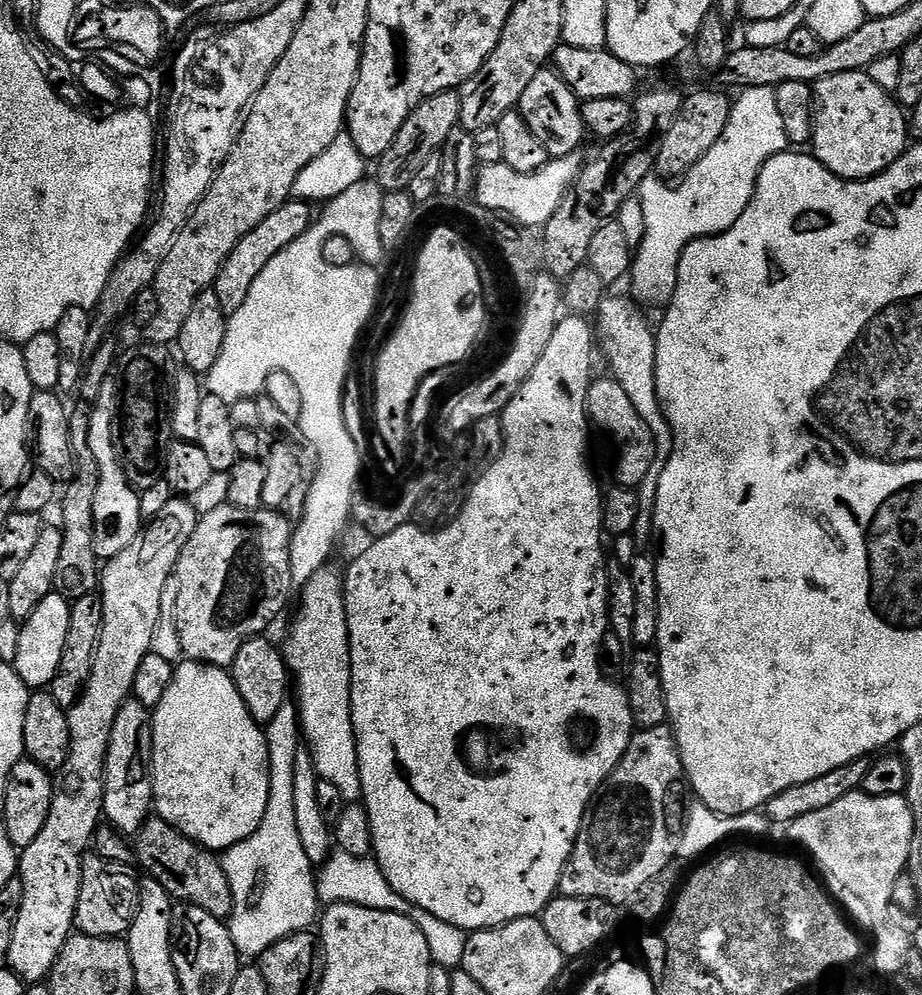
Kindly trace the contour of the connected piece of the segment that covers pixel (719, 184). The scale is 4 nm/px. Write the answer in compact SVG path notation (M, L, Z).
M775 87L745 88L735 97L722 138L673 186L653 174L640 183L642 214L646 214L646 238L635 249L630 281L631 295L641 305L663 310L674 298L678 262L684 248L702 236L720 236L738 218L756 189L758 174L770 158L789 147L782 117L778 114Z

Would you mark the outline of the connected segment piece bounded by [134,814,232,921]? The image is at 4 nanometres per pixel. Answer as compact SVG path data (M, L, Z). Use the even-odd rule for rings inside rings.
M155 814L149 815L135 837L136 856L151 879L163 886L173 901L202 906L219 920L227 921L232 915L232 891L226 878L221 857L188 836L182 835L170 822Z

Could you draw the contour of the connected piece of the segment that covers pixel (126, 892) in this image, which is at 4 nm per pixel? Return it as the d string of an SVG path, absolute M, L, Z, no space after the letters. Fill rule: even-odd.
M88 854L80 861L80 889L78 890L78 906L76 907L77 933L86 936L106 938L127 937L132 929L134 918L140 905L141 881L124 864L115 864L112 860L103 860L100 856Z

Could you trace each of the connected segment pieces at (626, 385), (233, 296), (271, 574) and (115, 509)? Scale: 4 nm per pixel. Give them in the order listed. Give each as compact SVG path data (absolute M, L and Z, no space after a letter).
M607 295L596 313L596 330L604 344L604 350L610 362L611 375L629 395L634 410L646 423L656 444L656 458L659 463L665 463L672 456L673 434L668 420L664 416L663 405L657 397L656 378L656 336L652 326L649 326L641 307L627 295Z
M290 198L282 206L278 206L274 214L266 214L266 218L262 218L262 222L258 222L258 226L254 226L254 230L250 230L250 234L246 234L242 242L238 242L238 246L234 246L230 258L226 258L222 270L218 270L214 285L218 303L224 312L237 312L250 295L250 286L254 286L258 274L266 270L266 266L278 253L289 251L292 243L302 238L302 234L306 234L312 227L314 211L308 204L311 203L307 199Z
M222 502L197 519L194 534L190 534L190 542L186 542L174 573L178 578L178 638L187 659L231 669L238 650L242 650L246 641L267 633L264 631L283 614L288 595L294 591L288 549L292 545L294 524L284 514L263 506L242 509Z
M115 379L104 381L102 394L92 404L90 418L90 454L94 454L94 462L98 462L98 494L94 494L94 550L101 561L113 560L142 531L140 515L140 492L132 487L126 478L122 466L118 466L118 454L114 454L114 438L112 427L118 407L118 385Z

